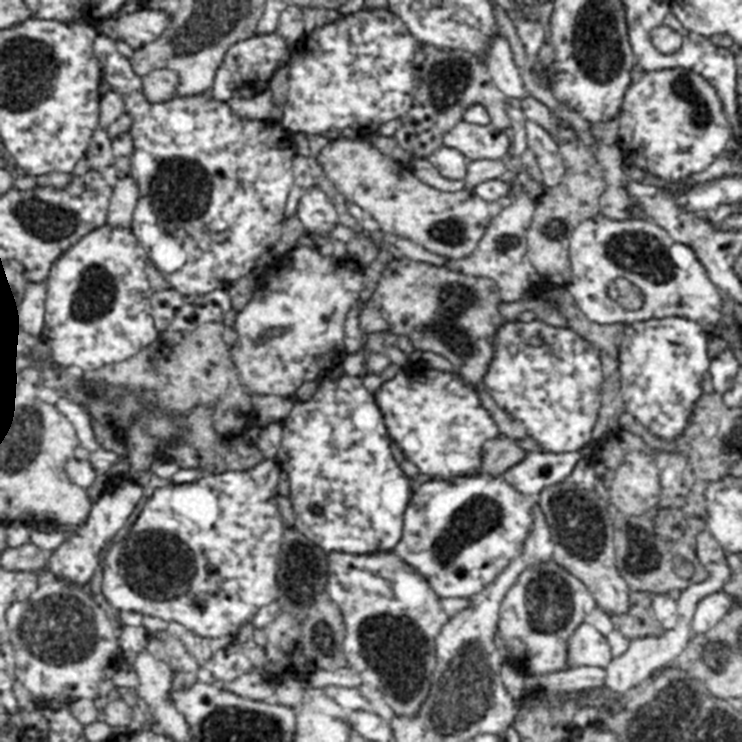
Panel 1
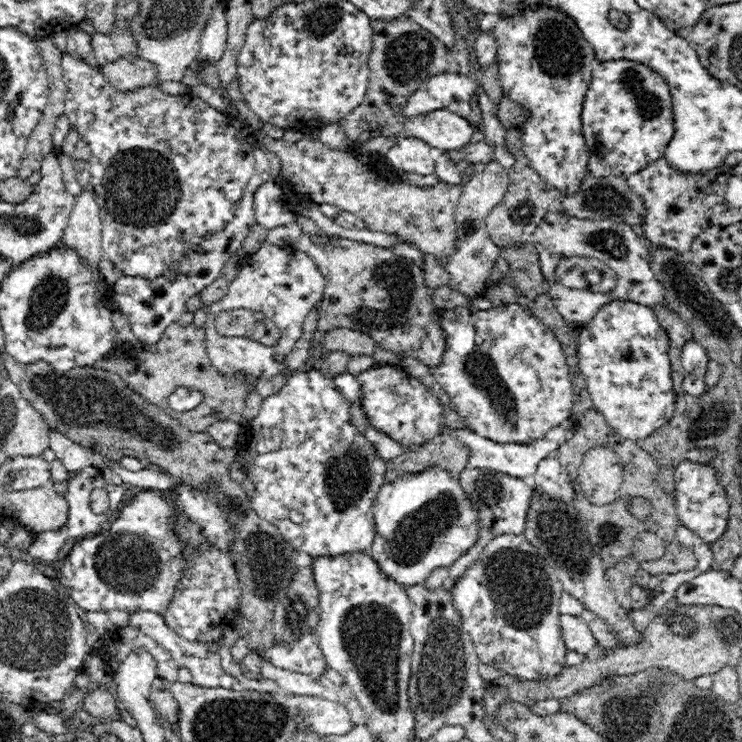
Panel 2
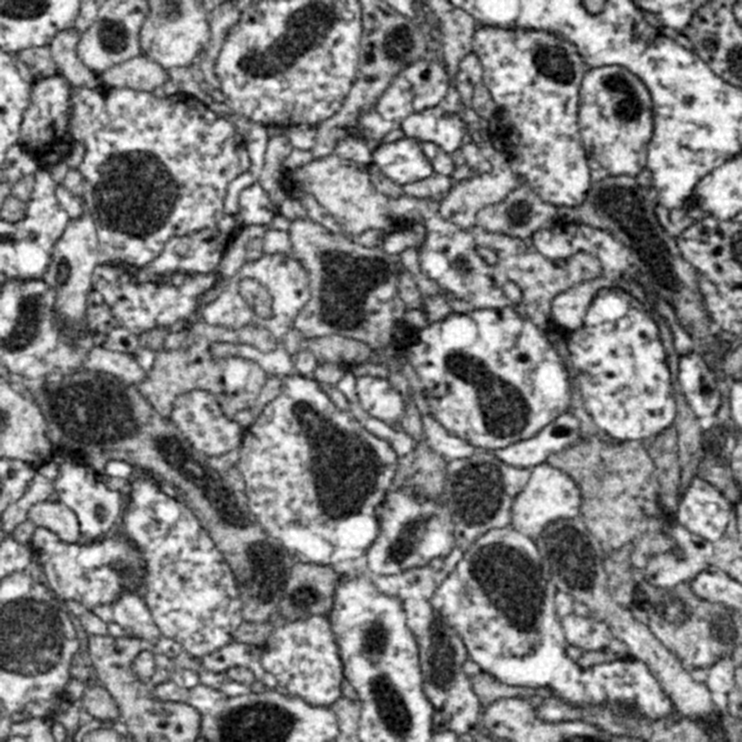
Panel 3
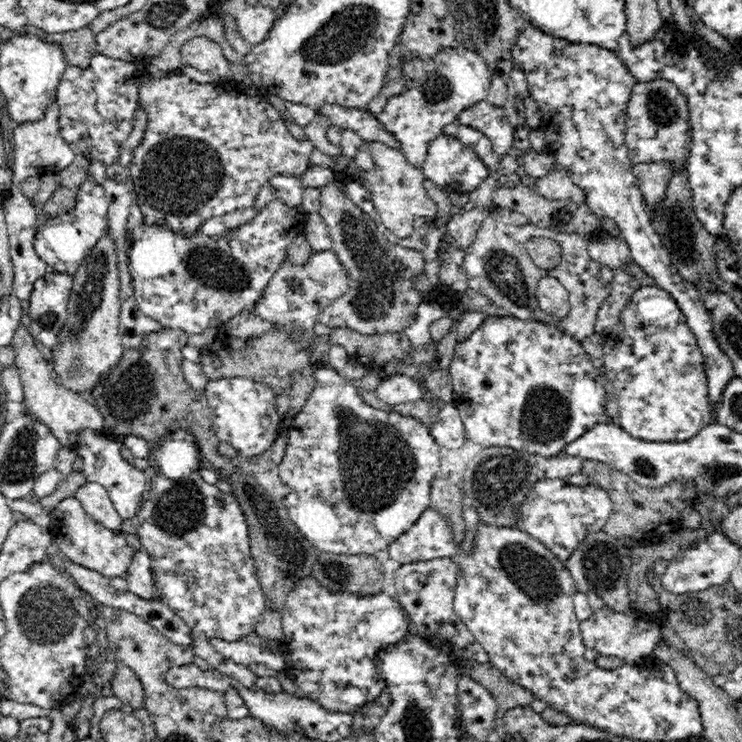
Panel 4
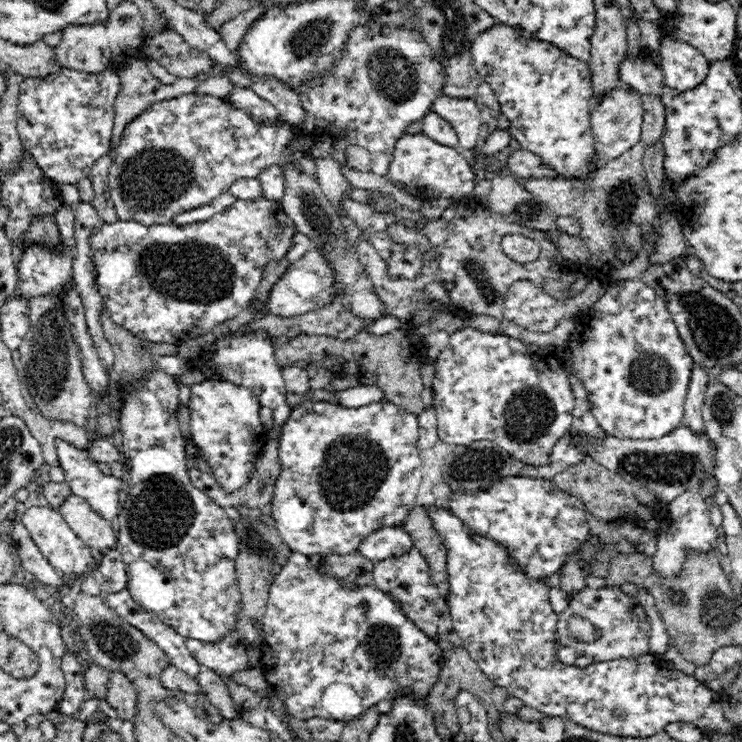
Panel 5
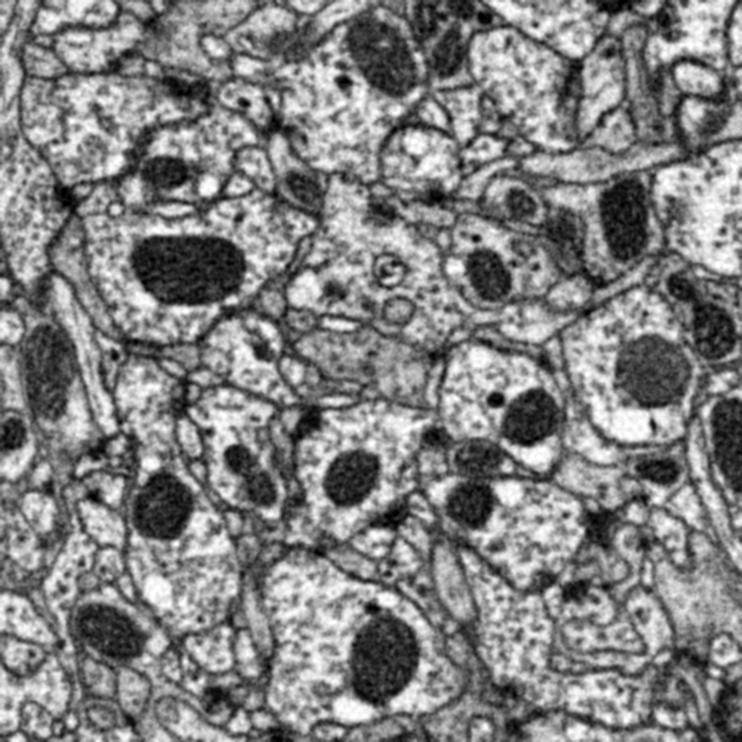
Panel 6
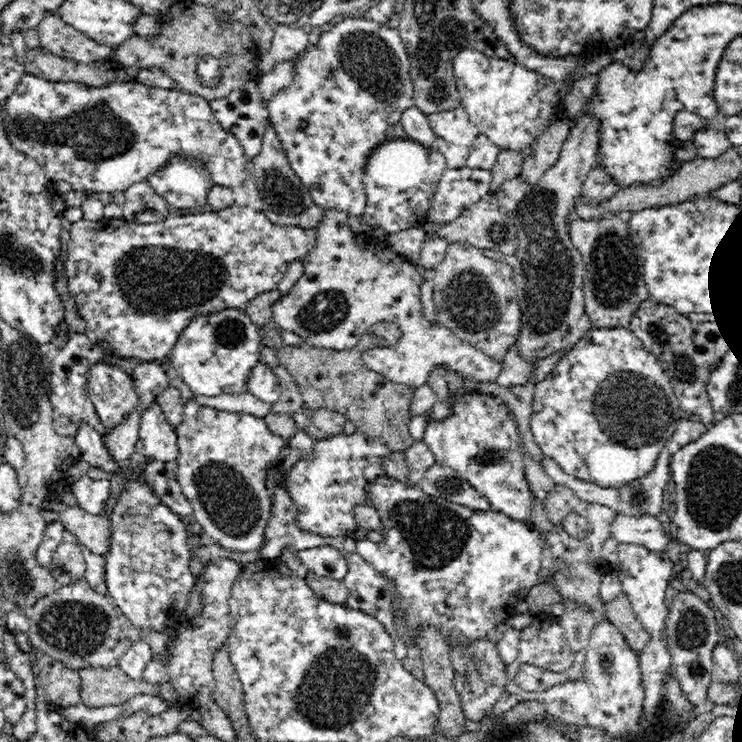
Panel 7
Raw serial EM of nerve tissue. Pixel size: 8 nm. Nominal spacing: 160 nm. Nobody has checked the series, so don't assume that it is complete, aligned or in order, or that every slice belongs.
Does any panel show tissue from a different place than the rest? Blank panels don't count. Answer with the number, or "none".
none

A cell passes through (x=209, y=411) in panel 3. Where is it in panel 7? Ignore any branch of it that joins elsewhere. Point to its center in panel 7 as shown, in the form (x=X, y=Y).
(x=223, y=456)

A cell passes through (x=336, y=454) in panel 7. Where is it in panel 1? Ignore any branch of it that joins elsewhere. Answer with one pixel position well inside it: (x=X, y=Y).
(x=347, y=493)

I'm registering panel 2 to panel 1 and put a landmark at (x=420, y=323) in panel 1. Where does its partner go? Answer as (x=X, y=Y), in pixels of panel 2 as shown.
(x=382, y=315)

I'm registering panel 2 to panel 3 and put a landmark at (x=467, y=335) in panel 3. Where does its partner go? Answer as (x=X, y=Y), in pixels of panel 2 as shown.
(x=475, y=334)

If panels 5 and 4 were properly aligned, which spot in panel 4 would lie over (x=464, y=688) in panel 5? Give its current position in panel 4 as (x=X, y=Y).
(x=480, y=689)

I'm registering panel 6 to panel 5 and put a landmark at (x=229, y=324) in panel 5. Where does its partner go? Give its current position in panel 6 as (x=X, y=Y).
(x=229, y=324)

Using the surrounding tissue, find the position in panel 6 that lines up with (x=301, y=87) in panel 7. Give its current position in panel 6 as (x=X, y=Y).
(x=306, y=68)

